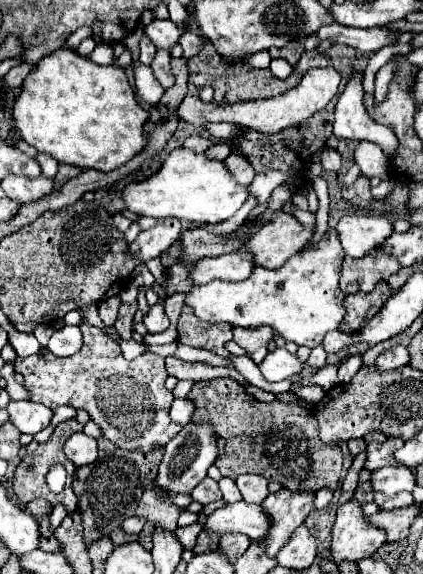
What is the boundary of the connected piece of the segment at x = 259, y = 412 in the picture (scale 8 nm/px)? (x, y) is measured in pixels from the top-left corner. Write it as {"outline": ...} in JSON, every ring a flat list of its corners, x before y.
{"outline":[[232,378,196,382,186,398,196,406,192,420,196,424,210,422,216,428,216,434,226,440,226,446,216,460,216,468,222,476,236,480,236,476,252,472,264,476,268,482,280,482,290,490,316,492,320,488,338,488,342,448,322,444,314,410,294,402,258,402,252,394,242,392,242,386]]}

